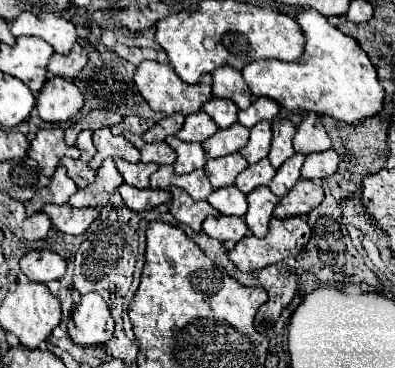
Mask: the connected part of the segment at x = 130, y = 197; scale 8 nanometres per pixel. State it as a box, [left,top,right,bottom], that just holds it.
[118,184,172,212]

